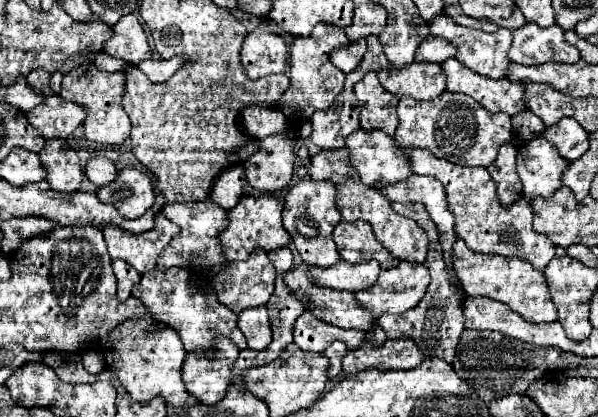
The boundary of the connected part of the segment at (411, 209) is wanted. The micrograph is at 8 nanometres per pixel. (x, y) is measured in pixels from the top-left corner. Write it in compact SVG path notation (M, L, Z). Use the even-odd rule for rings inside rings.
M392 203L392 209L402 217L412 217L426 231L430 245L428 245L428 255L426 255L424 265L428 267L432 281L426 291L426 297L422 297L422 301L414 309L402 313L402 315L384 313L378 319L378 325L386 331L388 339L402 339L402 337L412 339L418 345L418 349L424 353L424 359L444 359L446 363L452 363L456 345L458 345L458 337L464 331L464 321L462 321L462 295L464 293L460 289L454 289L458 285L452 281L452 277L446 269L444 257L442 257L444 251L442 251L442 245L438 243L440 233L438 233L436 223L430 219L426 207L422 203Z

